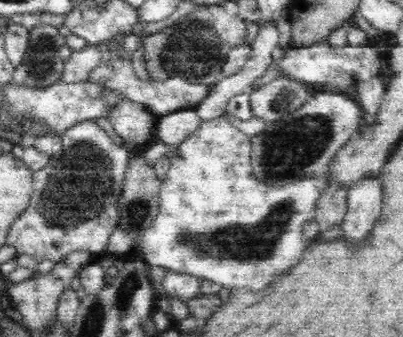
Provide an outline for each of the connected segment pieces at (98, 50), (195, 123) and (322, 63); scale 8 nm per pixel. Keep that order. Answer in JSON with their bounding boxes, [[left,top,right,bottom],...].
[[64,41,109,82],[156,108,202,147],[278,39,385,96]]

